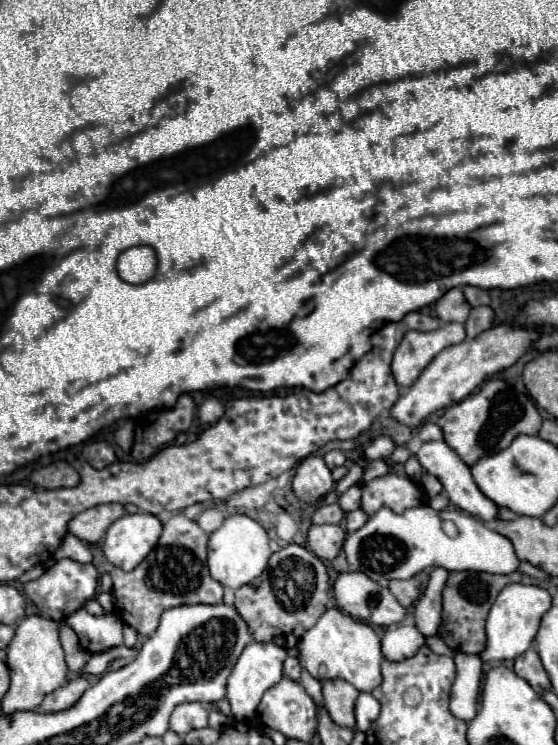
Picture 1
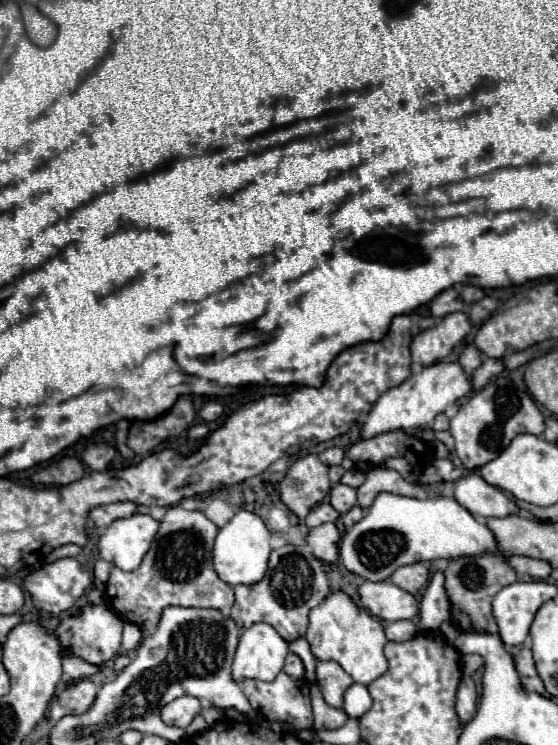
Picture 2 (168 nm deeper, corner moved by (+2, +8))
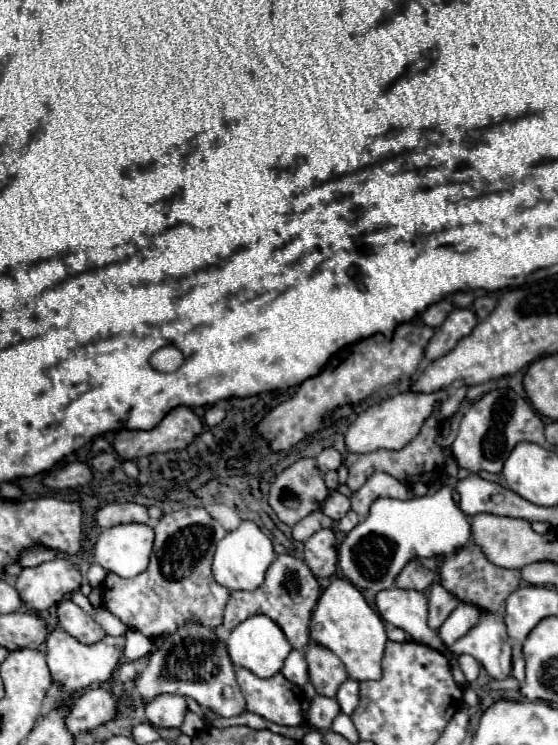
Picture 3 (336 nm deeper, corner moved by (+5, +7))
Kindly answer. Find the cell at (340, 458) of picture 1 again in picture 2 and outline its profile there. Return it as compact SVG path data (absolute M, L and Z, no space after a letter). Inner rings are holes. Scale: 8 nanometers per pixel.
M328 448L320 454L320 460L326 464L326 466L336 466L340 464L344 458L344 450L342 448Z

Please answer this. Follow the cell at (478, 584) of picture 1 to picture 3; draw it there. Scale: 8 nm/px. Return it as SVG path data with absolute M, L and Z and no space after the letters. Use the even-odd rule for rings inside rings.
M469 541L463 549L459 549L457 553L449 555L439 571L439 579L441 585L453 593L459 601L463 603L471 603L475 607L479 607L485 613L499 613L503 611L503 601L507 599L509 593L513 593L519 583L521 583L521 571L519 569L503 569L503 567L495 567L481 551L481 547L473 541Z

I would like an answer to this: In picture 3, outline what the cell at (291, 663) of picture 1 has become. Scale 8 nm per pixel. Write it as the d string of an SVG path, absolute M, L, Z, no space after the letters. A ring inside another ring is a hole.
M293 649L289 653L289 657L285 659L285 665L281 669L281 673L285 675L285 679L289 679L291 683L295 685L305 685L309 681L309 675L307 675L307 661L305 661L305 655L297 649Z

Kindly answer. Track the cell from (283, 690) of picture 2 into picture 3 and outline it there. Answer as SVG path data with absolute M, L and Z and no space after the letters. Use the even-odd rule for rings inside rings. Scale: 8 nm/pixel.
M237 667L235 669L237 673L237 683L241 687L241 693L247 701L247 711L251 713L257 713L261 717L265 717L267 721L273 721L277 725L303 725L305 719L307 719L307 713L305 713L305 705L303 705L303 699L299 695L299 691L295 689L293 683L289 683L281 673L269 677L269 679L261 679L257 675L253 675L249 669L243 669L243 667Z

